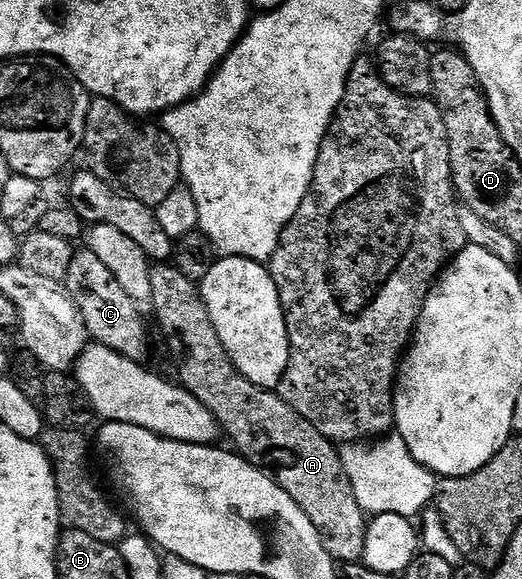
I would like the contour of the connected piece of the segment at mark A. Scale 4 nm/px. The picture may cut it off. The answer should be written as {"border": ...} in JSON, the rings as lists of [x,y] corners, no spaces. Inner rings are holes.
{"border":[[[156,264],[152,268],[150,284],[152,285],[150,306],[151,309],[156,309],[156,318],[160,321],[169,344],[172,345],[176,366],[180,369],[179,385],[189,390],[202,404],[206,404],[206,408],[210,408],[221,431],[226,438],[228,434],[229,440],[233,442],[231,445],[235,447],[240,457],[267,470],[275,478],[276,483],[288,493],[290,500],[294,500],[294,504],[298,504],[298,508],[302,508],[302,512],[310,516],[310,524],[318,528],[318,536],[322,536],[326,552],[330,552],[330,556],[337,563],[359,563],[366,544],[369,519],[354,496],[354,488],[346,476],[346,468],[342,468],[339,449],[326,436],[322,436],[322,432],[318,432],[314,424],[298,416],[298,412],[294,412],[294,408],[290,408],[290,404],[286,404],[286,400],[282,400],[279,393],[250,384],[250,380],[246,380],[246,376],[238,372],[222,340],[218,340],[218,332],[214,332],[210,312],[206,312],[206,304],[202,300],[197,283],[182,276],[182,272],[175,264]]]}

